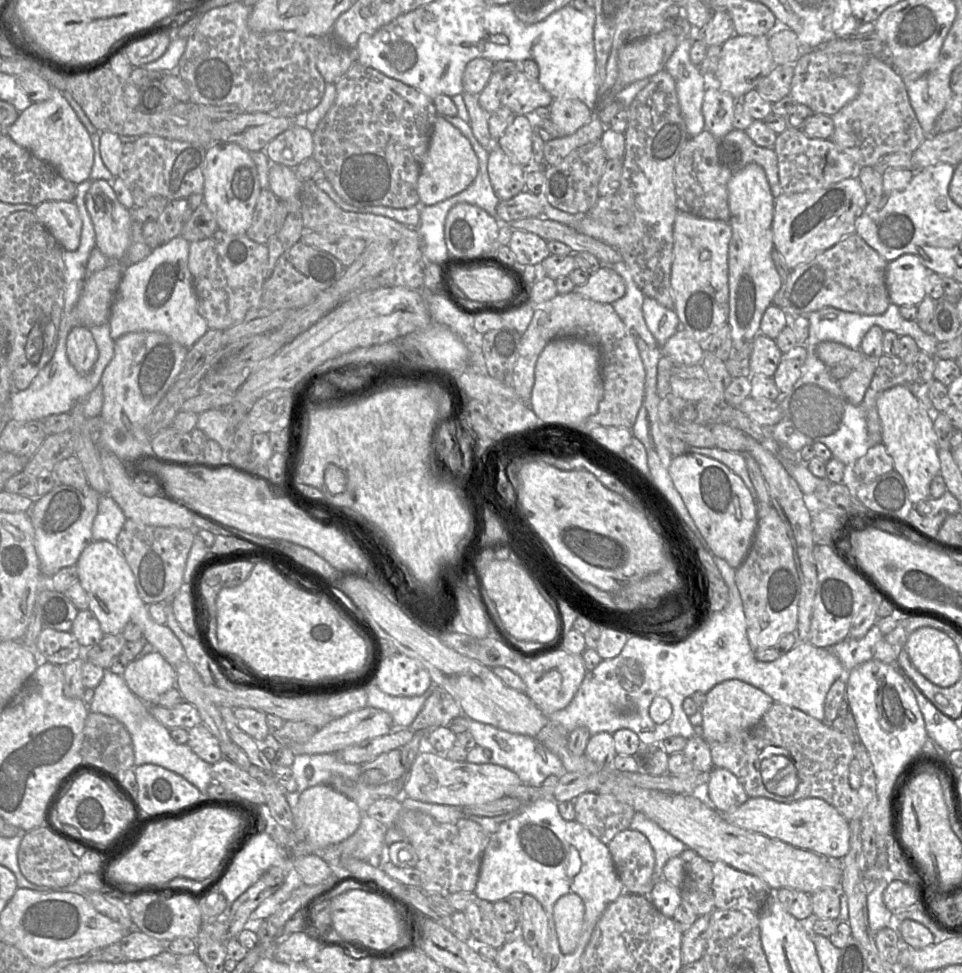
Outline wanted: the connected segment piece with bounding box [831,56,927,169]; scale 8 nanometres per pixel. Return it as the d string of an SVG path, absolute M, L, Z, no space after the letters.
M874 56L868 58L861 71L861 86L858 95L831 117L834 123L831 139L853 160L857 169L875 166L887 154L897 152L913 154L927 137L911 107L904 80L888 62Z

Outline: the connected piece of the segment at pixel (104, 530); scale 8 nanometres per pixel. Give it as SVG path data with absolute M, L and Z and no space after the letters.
M101 494L92 527L93 541L105 540L115 544L126 520L126 516L114 499L109 494Z

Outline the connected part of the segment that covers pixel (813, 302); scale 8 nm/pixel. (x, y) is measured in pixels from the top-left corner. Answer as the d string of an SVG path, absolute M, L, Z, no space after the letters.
M850 234L810 262L790 270L781 308L789 318L824 307L862 315L883 314L891 303L885 283L887 264L859 235Z

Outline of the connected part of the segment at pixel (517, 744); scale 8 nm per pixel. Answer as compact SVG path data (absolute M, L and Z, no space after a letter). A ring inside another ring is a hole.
M468 718L468 721L468 729L474 737L475 745L468 750L466 761L503 766L516 773L522 783L532 786L541 786L549 775L556 775L560 778L567 772L561 760L537 739L528 735L511 733L471 718ZM485 749L490 750L490 756L485 755Z

